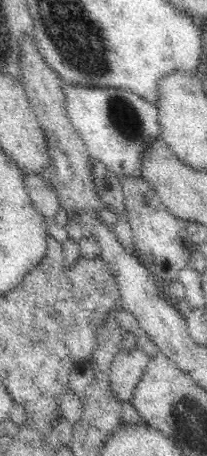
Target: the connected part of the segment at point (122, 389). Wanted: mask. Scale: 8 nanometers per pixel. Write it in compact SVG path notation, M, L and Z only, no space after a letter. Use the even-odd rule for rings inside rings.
M130 348L116 357L110 369L110 384L122 401L130 401L152 358L144 349Z

